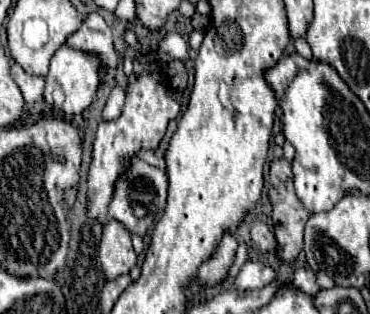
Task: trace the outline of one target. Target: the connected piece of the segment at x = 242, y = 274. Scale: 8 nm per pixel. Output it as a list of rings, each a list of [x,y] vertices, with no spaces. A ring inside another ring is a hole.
[[[247,261],[235,277],[237,289],[263,289],[269,281],[277,279],[277,271],[261,261]]]

